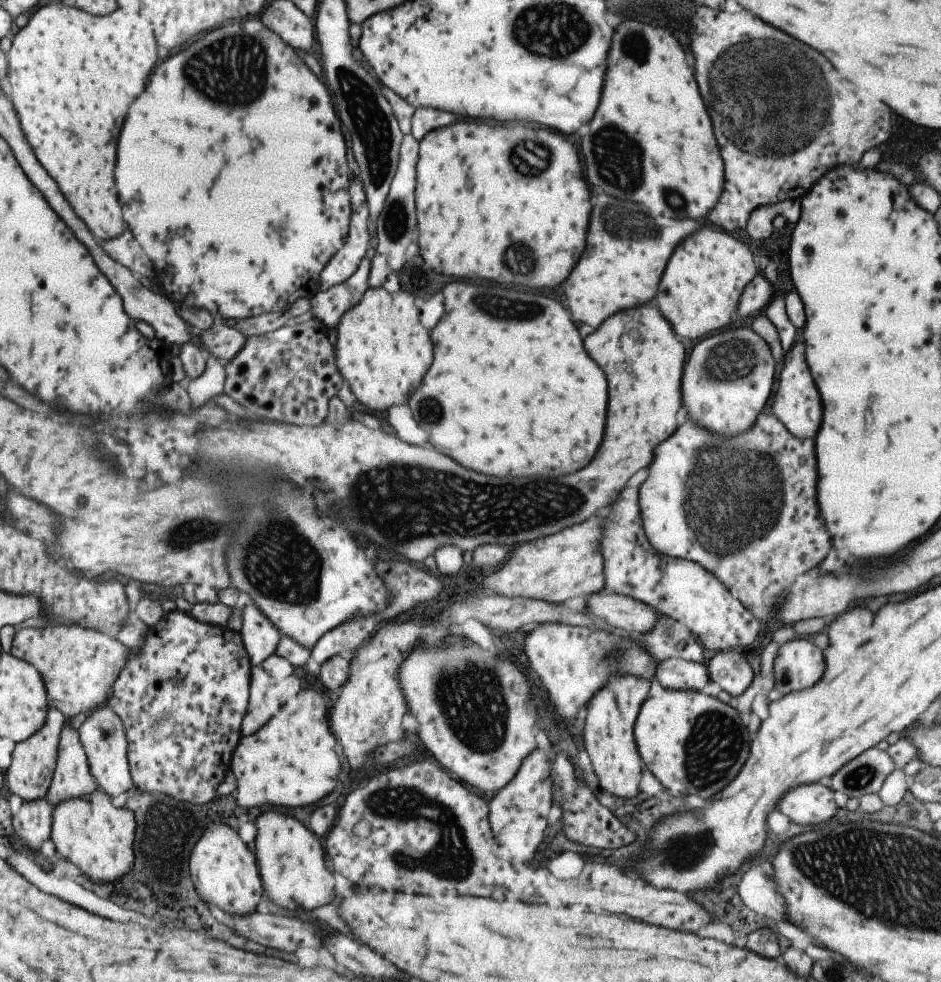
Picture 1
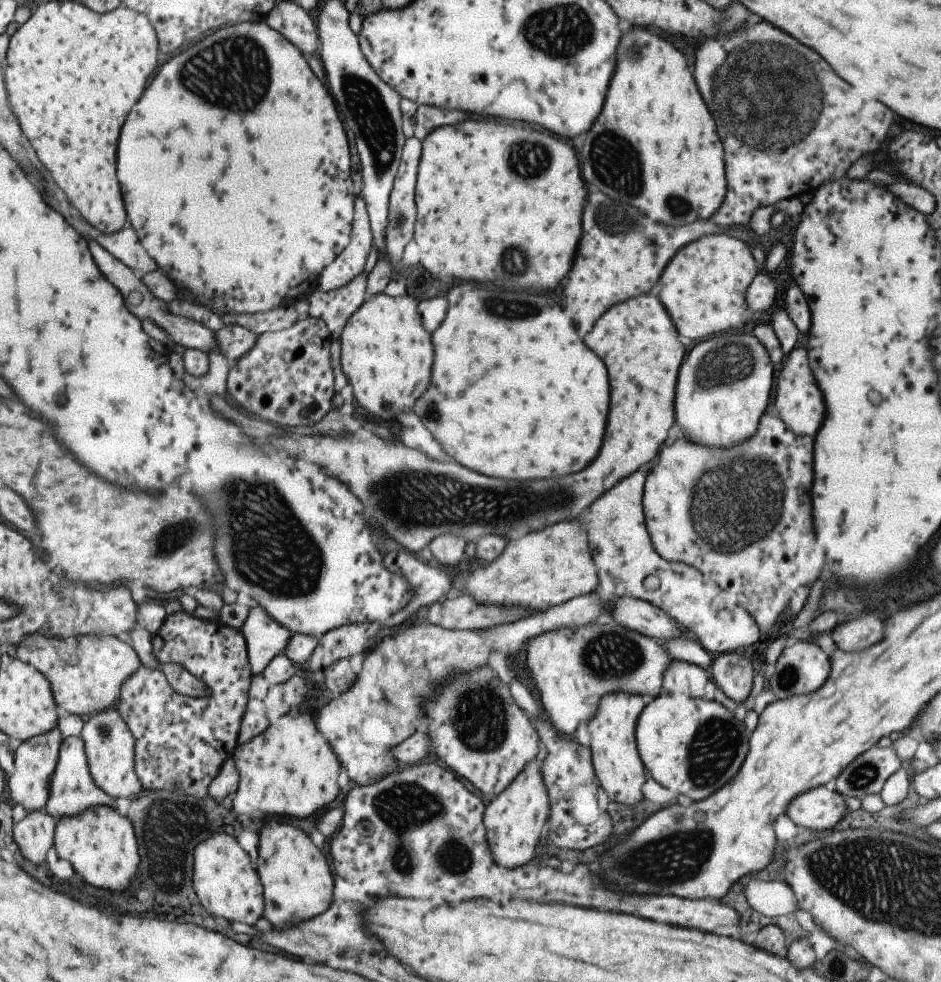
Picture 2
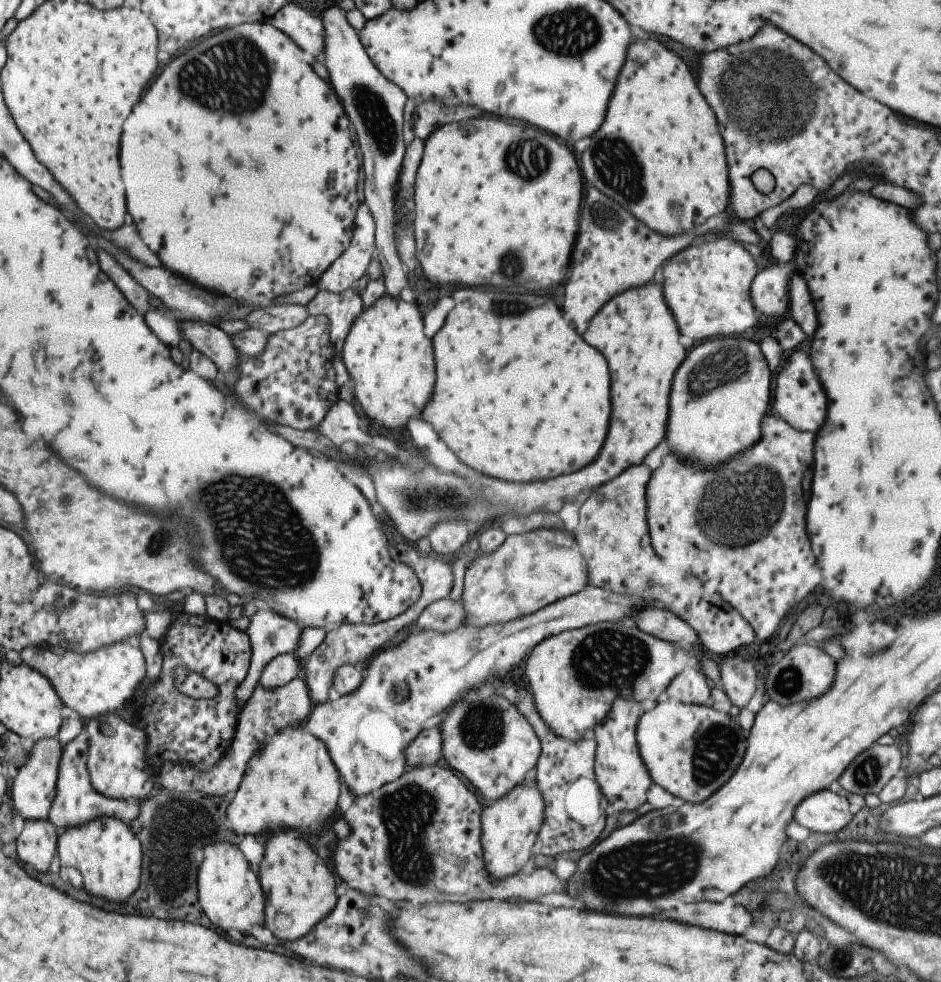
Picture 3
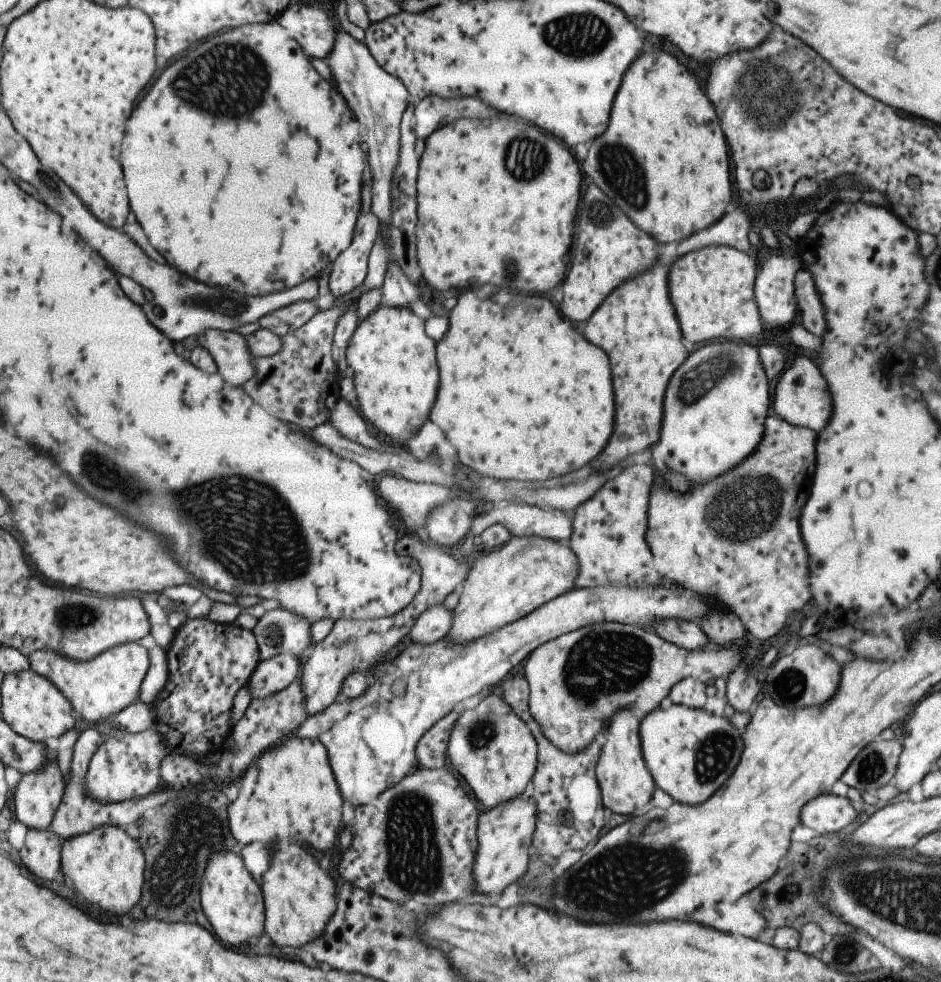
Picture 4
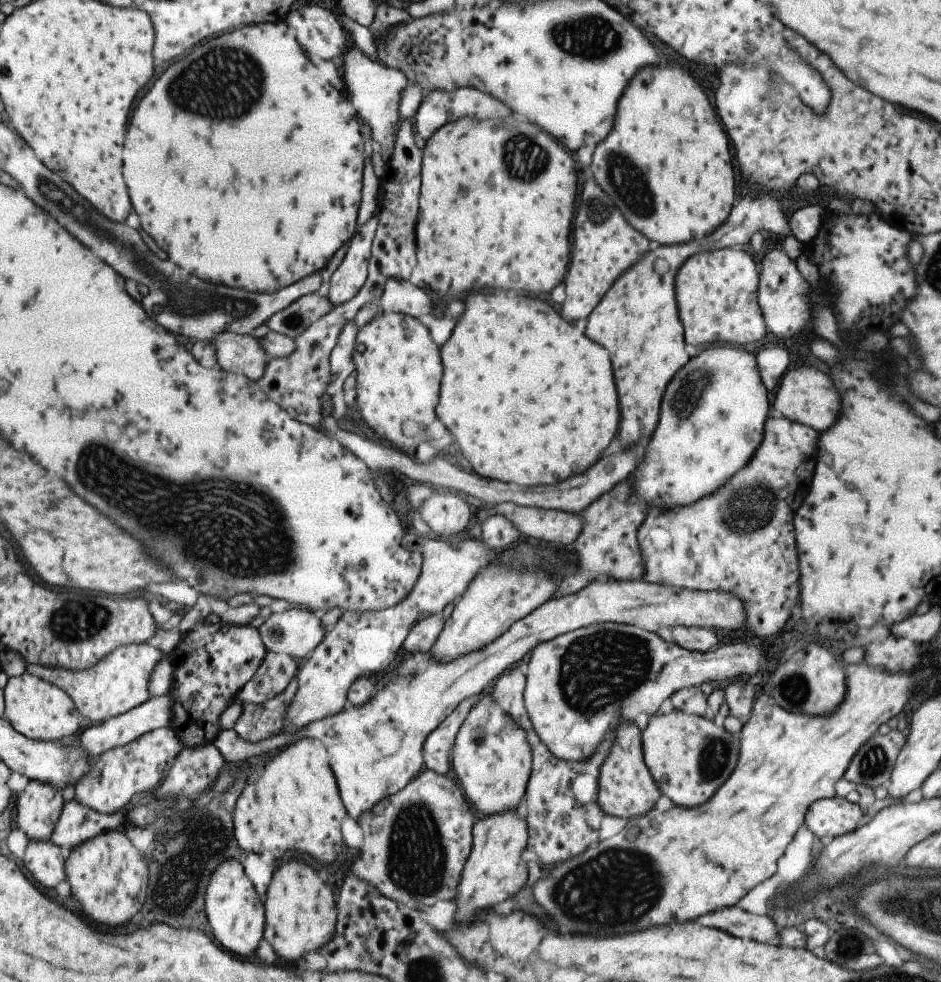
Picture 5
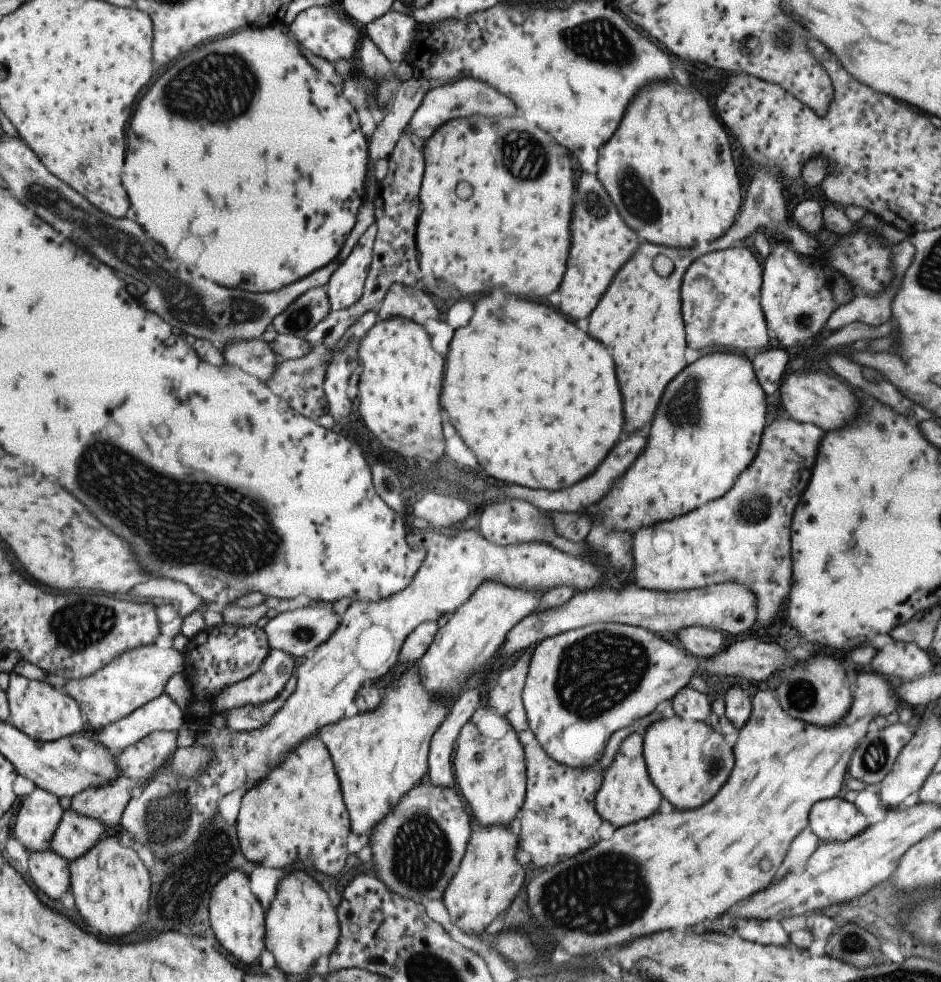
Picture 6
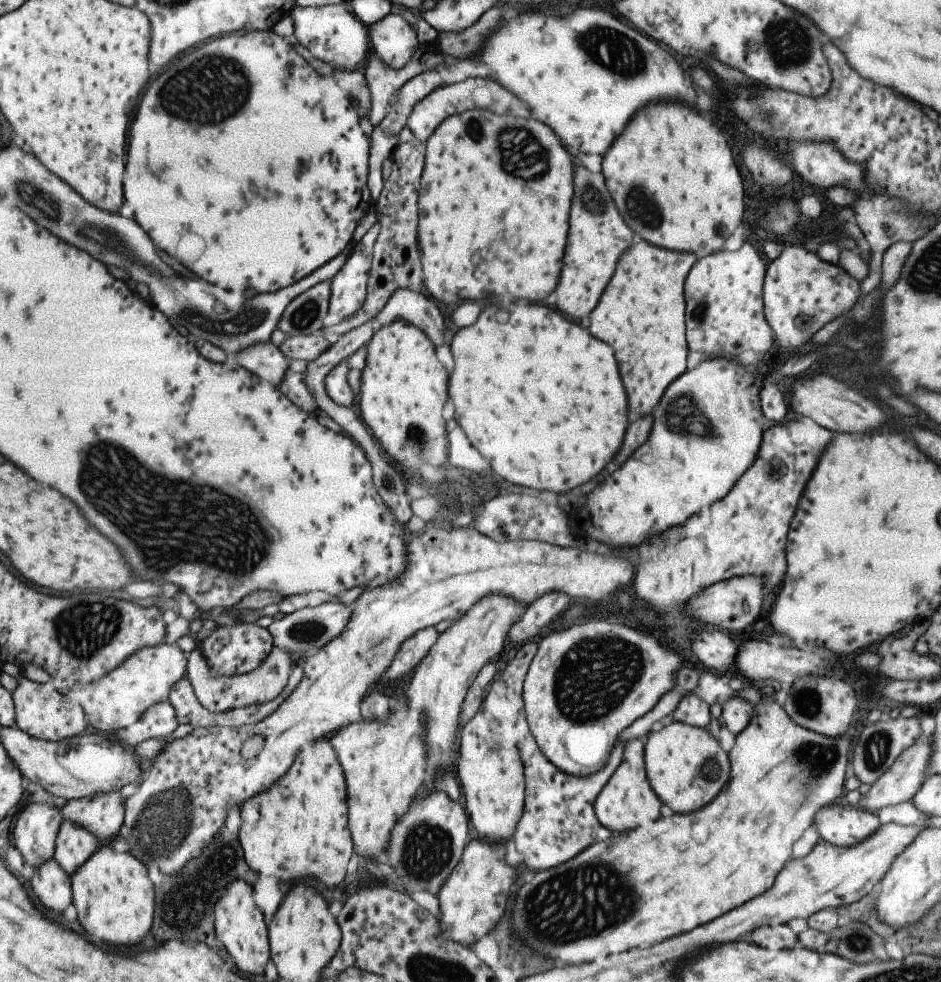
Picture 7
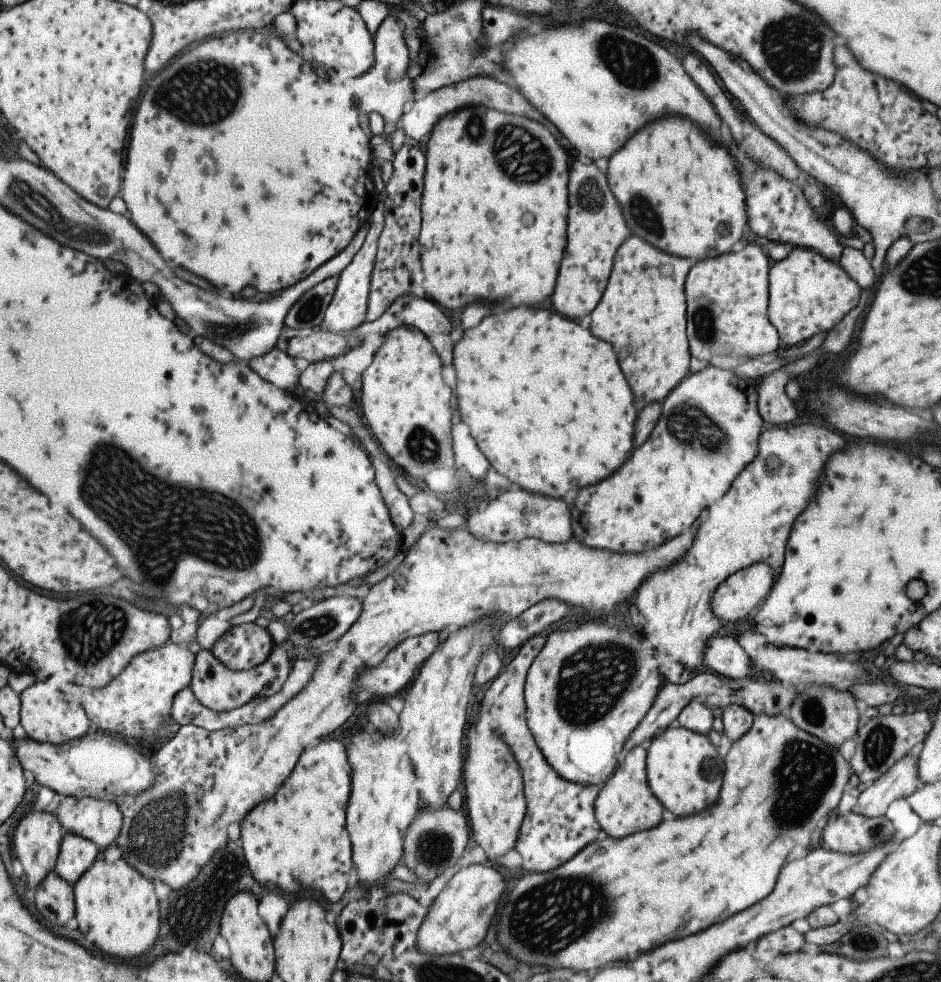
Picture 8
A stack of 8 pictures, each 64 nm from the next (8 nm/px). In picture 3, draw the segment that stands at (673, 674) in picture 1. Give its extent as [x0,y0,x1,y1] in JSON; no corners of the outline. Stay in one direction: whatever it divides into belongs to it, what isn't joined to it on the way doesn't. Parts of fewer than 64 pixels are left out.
[666,669,710,705]

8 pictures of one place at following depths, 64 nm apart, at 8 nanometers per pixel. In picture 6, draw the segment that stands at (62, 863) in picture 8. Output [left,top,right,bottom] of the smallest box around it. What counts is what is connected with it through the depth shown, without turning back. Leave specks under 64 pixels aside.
[50,810,110,864]

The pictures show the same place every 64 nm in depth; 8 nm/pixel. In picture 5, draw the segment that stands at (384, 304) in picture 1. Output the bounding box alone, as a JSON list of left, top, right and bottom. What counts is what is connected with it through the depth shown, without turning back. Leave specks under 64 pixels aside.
[351,310,441,457]

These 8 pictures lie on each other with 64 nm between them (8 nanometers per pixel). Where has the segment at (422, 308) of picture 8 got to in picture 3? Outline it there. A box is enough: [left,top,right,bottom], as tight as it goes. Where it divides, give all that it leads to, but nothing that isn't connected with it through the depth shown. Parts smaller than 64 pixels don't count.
[319,5,409,299]

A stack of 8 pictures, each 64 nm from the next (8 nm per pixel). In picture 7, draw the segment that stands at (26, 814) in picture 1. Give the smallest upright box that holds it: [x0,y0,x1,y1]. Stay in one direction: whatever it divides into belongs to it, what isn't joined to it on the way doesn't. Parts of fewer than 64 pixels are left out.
[27,856,72,912]

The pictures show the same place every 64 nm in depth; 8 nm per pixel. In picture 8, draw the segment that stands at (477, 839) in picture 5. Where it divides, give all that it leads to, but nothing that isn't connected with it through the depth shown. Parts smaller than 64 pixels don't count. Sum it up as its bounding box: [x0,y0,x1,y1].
[417,864,505,955]

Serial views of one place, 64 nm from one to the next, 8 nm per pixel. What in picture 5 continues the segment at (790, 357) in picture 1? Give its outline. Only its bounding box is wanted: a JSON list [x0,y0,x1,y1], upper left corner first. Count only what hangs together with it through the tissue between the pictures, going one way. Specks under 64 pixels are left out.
[773,366,839,433]

